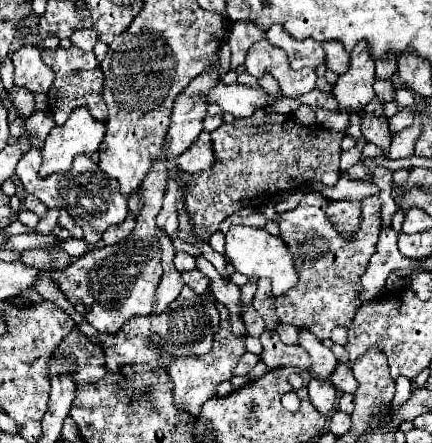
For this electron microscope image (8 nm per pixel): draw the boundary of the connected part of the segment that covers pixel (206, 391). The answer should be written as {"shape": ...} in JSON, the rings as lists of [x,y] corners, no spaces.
{"shape":[[[214,302],[214,304],[220,312],[220,326],[218,326],[218,332],[214,334],[212,350],[206,356],[176,356],[174,364],[170,364],[170,368],[168,368],[170,378],[174,382],[174,402],[178,404],[178,408],[188,408],[192,416],[198,416],[202,404],[208,398],[216,396],[216,386],[220,382],[232,378],[232,368],[238,364],[238,360],[246,352],[246,348],[244,348],[246,336],[234,336],[232,328],[230,328],[228,308],[220,302]]]}

